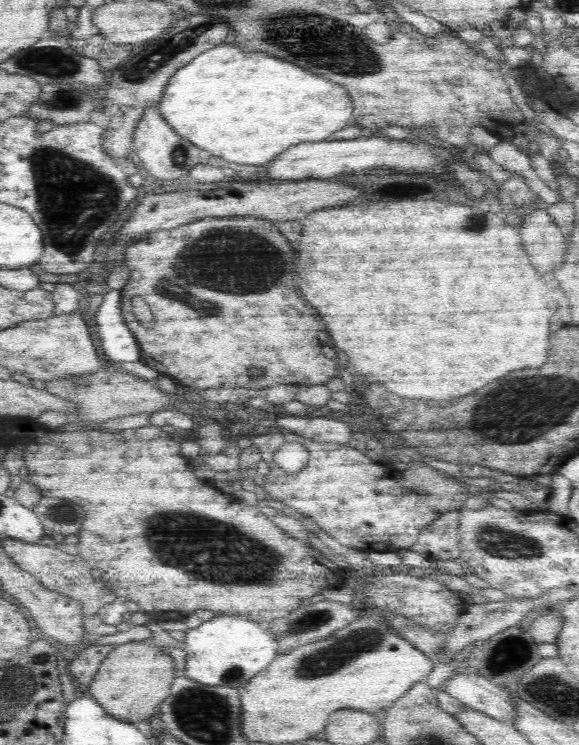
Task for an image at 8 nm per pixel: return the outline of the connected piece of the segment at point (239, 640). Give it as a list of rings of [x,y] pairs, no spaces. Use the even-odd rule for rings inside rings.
[[[215,616],[197,628],[187,629],[181,648],[187,653],[184,676],[210,686],[239,688],[281,654],[278,641],[264,625],[246,616]]]

